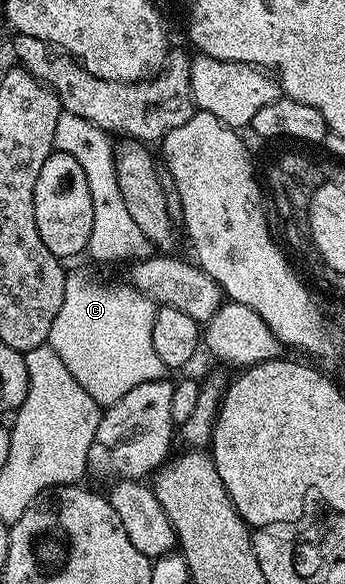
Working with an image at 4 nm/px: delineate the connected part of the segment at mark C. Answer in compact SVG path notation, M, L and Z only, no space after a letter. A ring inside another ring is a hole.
M69 272L64 278L66 291L58 315L54 315L54 327L50 327L47 344L58 351L62 363L66 363L74 379L78 379L90 397L101 407L118 403L126 391L138 387L138 383L159 381L165 376L166 367L154 351L154 315L157 306L151 297L139 293L131 283L124 285L96 285L92 277L84 273Z

